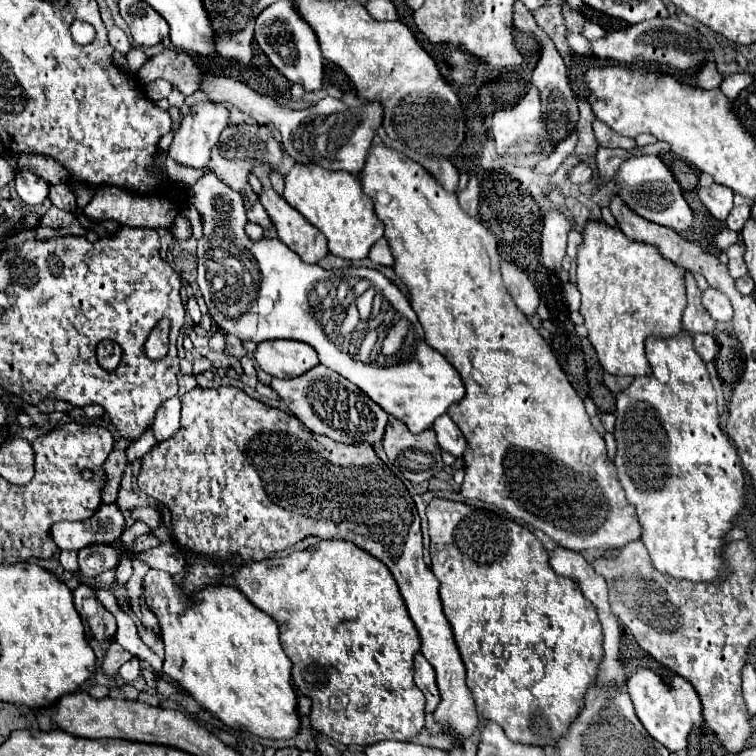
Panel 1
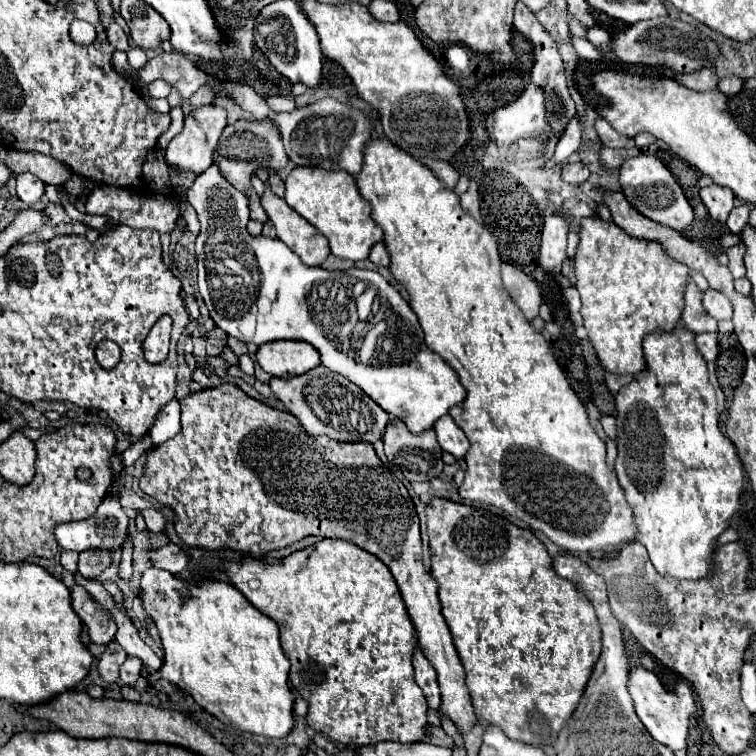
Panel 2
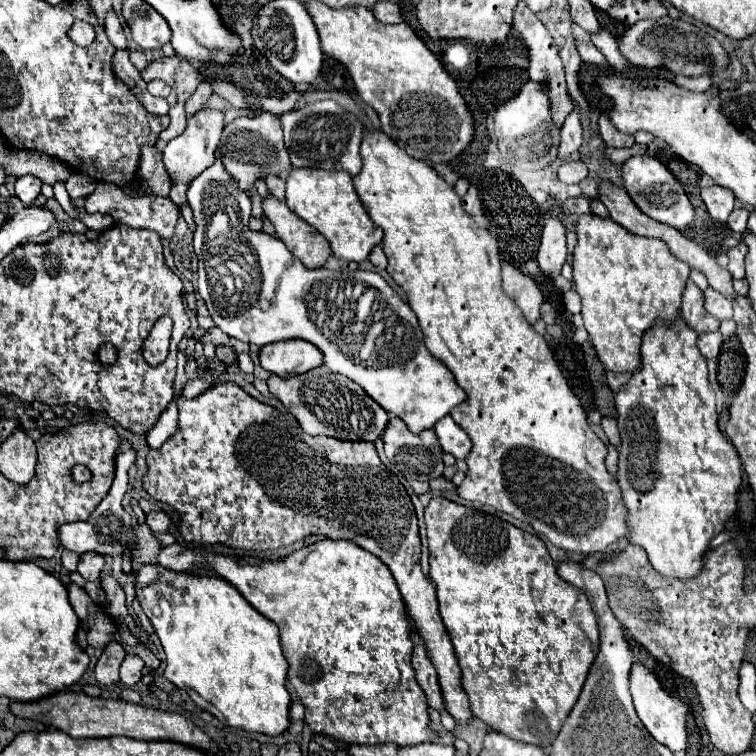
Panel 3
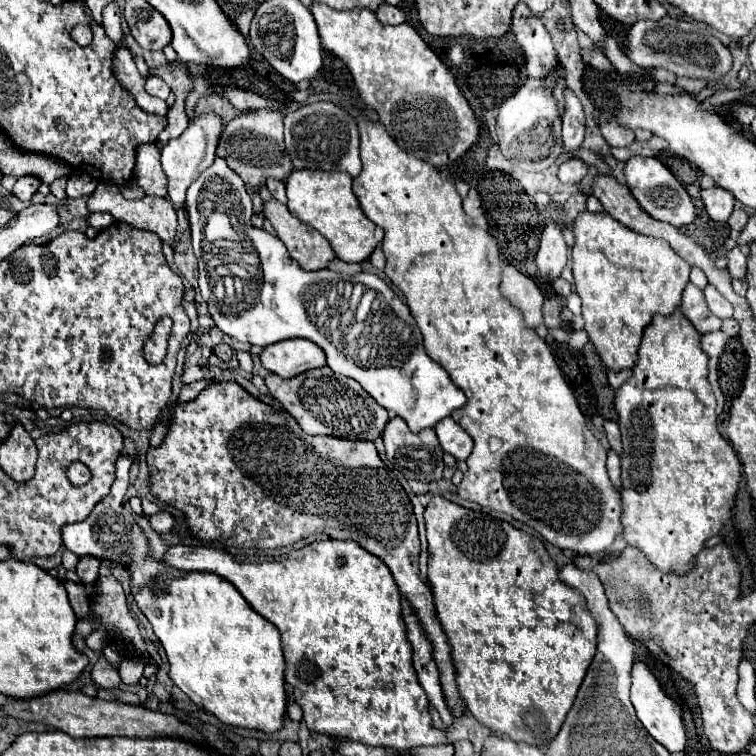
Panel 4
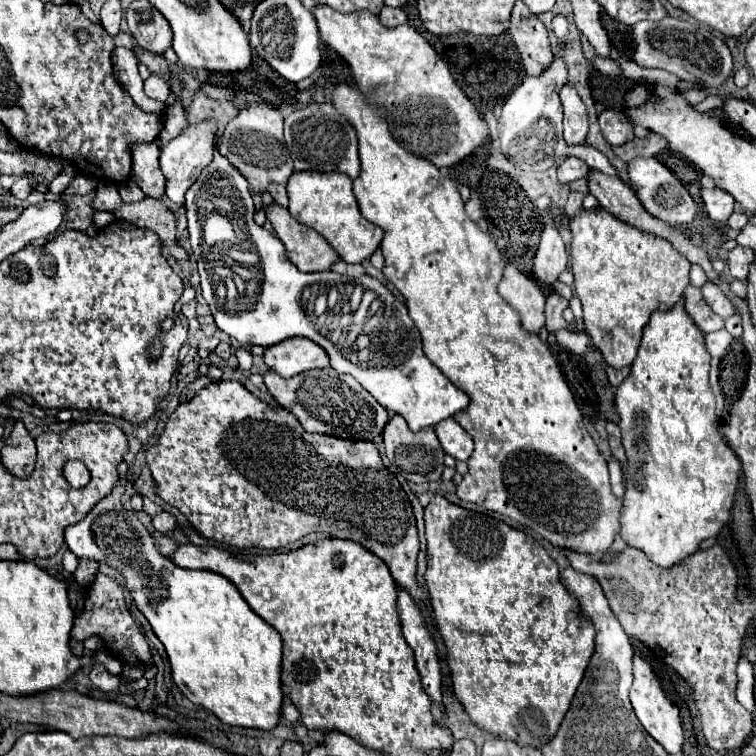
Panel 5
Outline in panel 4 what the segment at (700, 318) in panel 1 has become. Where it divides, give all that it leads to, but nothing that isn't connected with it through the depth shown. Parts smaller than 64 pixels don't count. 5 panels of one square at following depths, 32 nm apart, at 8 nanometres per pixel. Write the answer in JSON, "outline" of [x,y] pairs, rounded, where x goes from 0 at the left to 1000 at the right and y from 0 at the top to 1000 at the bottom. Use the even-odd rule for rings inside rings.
{"outline":[[[918,376],[907,378],[907,392],[902,394],[902,413],[907,413],[907,421],[918,429],[918,434],[926,442],[934,439],[944,439],[955,434],[955,423],[950,423],[931,399],[931,389],[926,381],[921,381]]]}

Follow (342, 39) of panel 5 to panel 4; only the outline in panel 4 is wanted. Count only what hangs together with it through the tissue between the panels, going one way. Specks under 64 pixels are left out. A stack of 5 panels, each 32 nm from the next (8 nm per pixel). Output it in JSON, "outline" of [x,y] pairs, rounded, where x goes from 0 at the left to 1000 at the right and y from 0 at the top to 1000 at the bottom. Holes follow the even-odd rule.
{"outline":[[[413,5],[413,11],[410,11],[410,16],[413,16],[413,21],[415,21],[415,26],[418,26],[418,32],[421,32],[421,42],[423,42],[423,53],[426,53],[426,58],[429,58],[429,63],[431,66],[437,66],[439,71],[444,71],[447,77],[452,77],[455,82],[458,82],[458,87],[463,90],[463,95],[466,95],[466,103],[468,103],[468,111],[471,111],[471,116],[474,116],[474,124],[479,127],[479,132],[484,135],[484,140],[492,140],[497,148],[500,148],[500,153],[503,153],[503,159],[505,159],[505,164],[511,167],[511,172],[513,172],[513,177],[524,185],[524,190],[529,193],[529,196],[534,196],[540,204],[545,204],[545,206],[550,206],[550,209],[558,209],[558,212],[563,212],[566,217],[571,217],[571,220],[577,220],[577,222],[582,222],[582,220],[595,220],[595,217],[601,217],[608,206],[614,206],[632,185],[635,185],[635,180],[638,180],[638,175],[640,175],[640,169],[638,169],[638,164],[635,164],[635,159],[630,156],[630,151],[627,151],[627,146],[624,146],[624,140],[619,138],[619,132],[614,130],[614,124],[608,122],[608,116],[603,114],[603,106],[601,106],[601,101],[595,98],[595,93],[593,93],[593,87],[577,74],[577,69],[556,50],[556,45],[542,34],[542,32],[529,32],[529,34],[508,34],[508,32],[503,32],[503,26],[495,21],[495,16],[489,16],[489,13],[484,13],[484,11],[471,11],[471,13],[458,13],[458,16],[450,16],[450,13],[442,13],[442,11],[437,11],[437,8],[431,8],[431,5]]]}

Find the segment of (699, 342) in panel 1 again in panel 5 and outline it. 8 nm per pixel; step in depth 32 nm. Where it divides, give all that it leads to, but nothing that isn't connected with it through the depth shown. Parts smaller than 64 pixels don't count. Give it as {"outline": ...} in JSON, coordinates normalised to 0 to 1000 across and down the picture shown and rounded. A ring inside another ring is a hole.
{"outline":[[[944,439],[944,442],[934,442],[934,460],[942,471],[952,471],[952,466],[960,466],[966,460],[966,455],[971,452],[971,447],[960,439]]]}

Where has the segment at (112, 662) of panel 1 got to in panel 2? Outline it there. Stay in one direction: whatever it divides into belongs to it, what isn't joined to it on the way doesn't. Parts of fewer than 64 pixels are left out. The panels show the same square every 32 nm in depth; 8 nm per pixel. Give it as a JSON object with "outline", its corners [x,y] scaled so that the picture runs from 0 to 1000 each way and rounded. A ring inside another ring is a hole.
{"outline":[[[148,847],[140,854],[140,862],[135,865],[135,870],[130,876],[130,892],[132,892],[132,897],[140,905],[153,902],[156,899],[156,884],[161,881],[164,873],[167,873],[167,860],[153,847]]]}

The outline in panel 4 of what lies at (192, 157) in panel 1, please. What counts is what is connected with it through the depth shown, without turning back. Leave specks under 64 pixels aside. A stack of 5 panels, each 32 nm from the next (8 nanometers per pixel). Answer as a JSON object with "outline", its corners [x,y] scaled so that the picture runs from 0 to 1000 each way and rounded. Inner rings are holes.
{"outline":[[[272,151],[272,153],[265,153],[265,156],[254,159],[249,164],[249,169],[235,183],[225,185],[214,196],[214,209],[212,209],[214,212],[214,225],[222,235],[222,262],[230,270],[243,270],[243,257],[246,257],[249,246],[265,233],[265,228],[270,222],[275,222],[283,214],[291,175],[294,175],[291,156],[286,151]]]}

